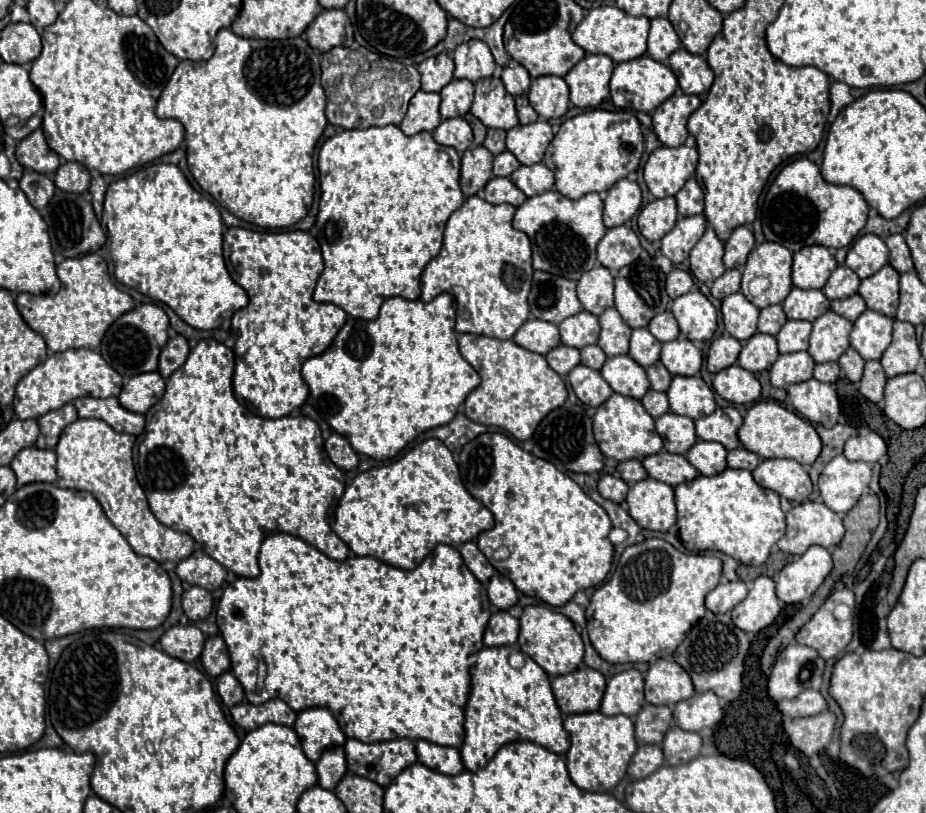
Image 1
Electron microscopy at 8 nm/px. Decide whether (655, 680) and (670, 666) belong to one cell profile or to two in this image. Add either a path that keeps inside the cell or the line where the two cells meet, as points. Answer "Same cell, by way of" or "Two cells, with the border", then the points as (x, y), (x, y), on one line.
Same cell, by way of (658, 669)

